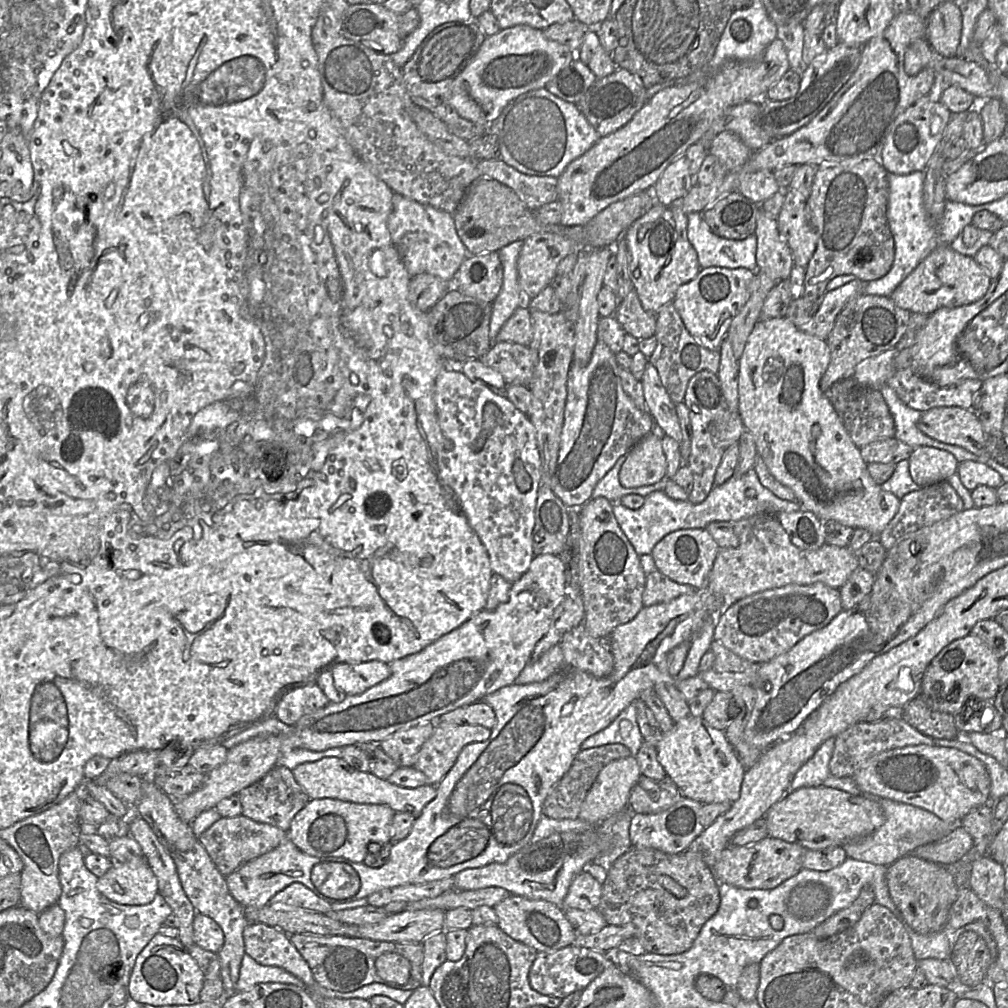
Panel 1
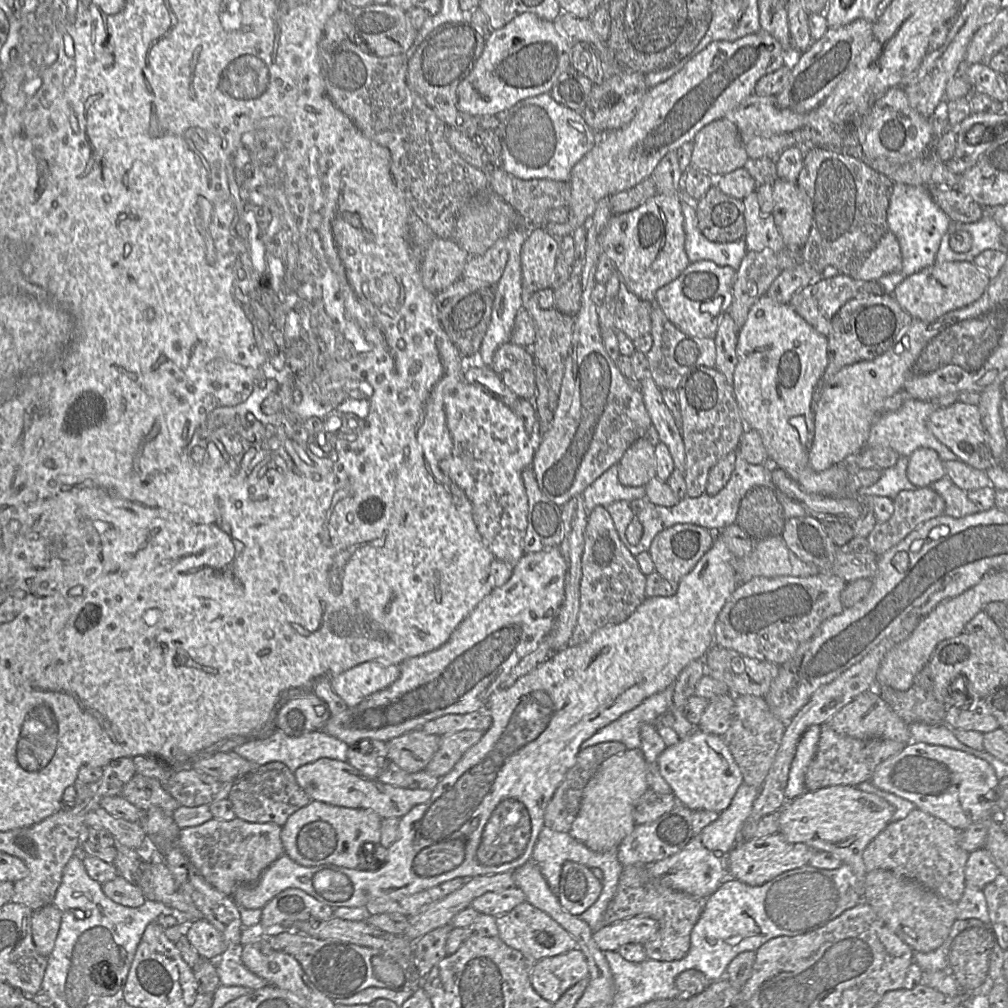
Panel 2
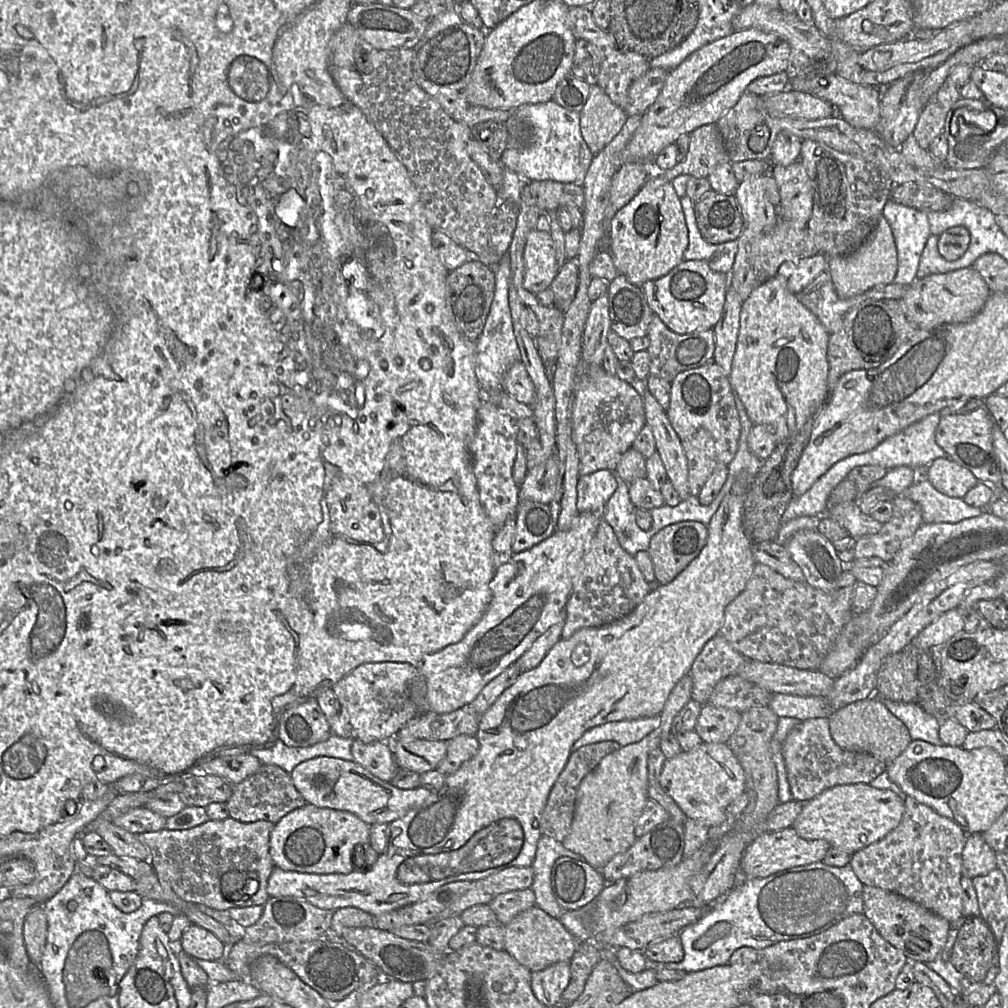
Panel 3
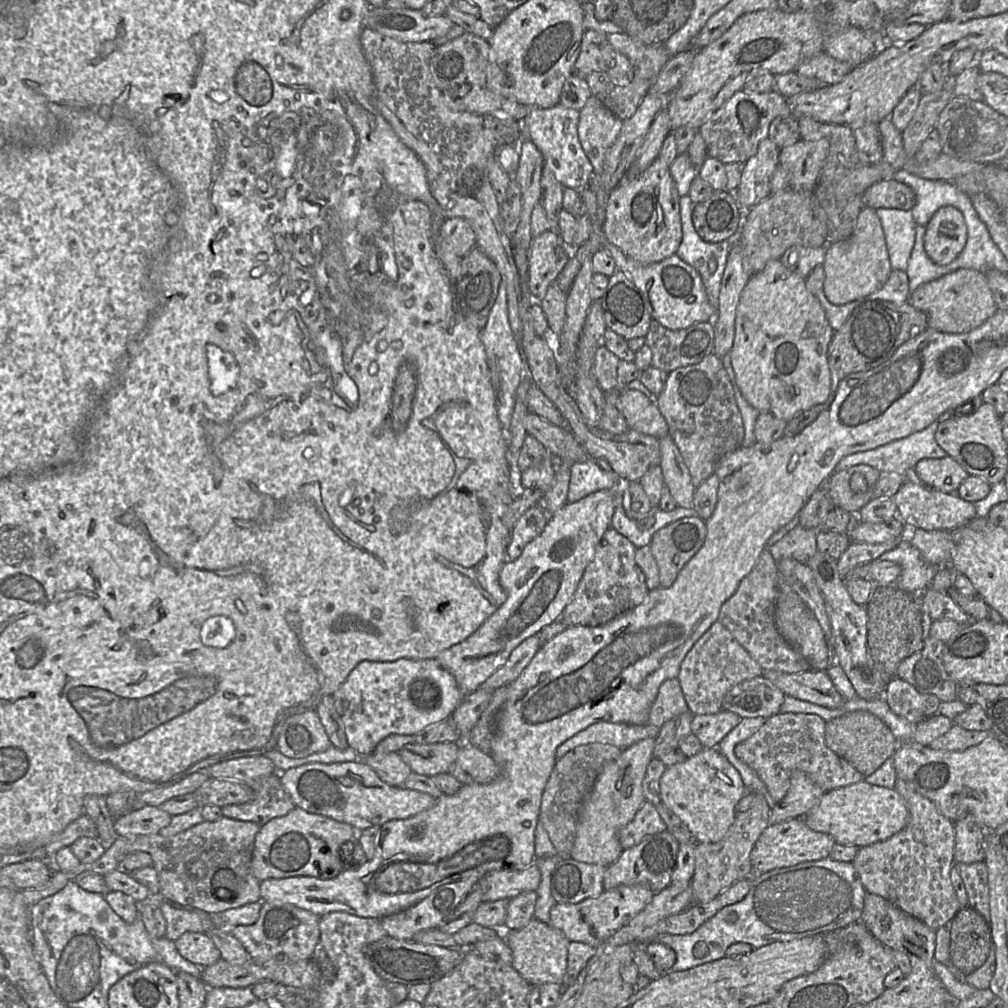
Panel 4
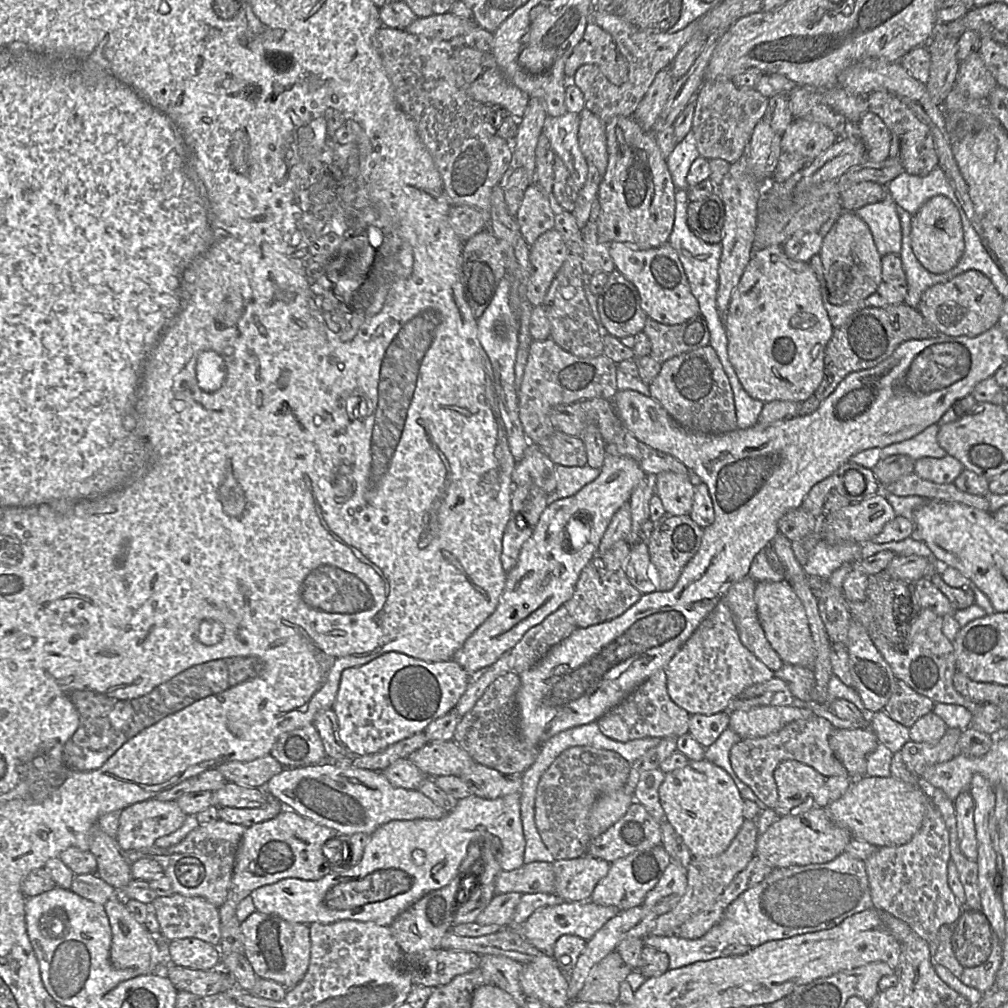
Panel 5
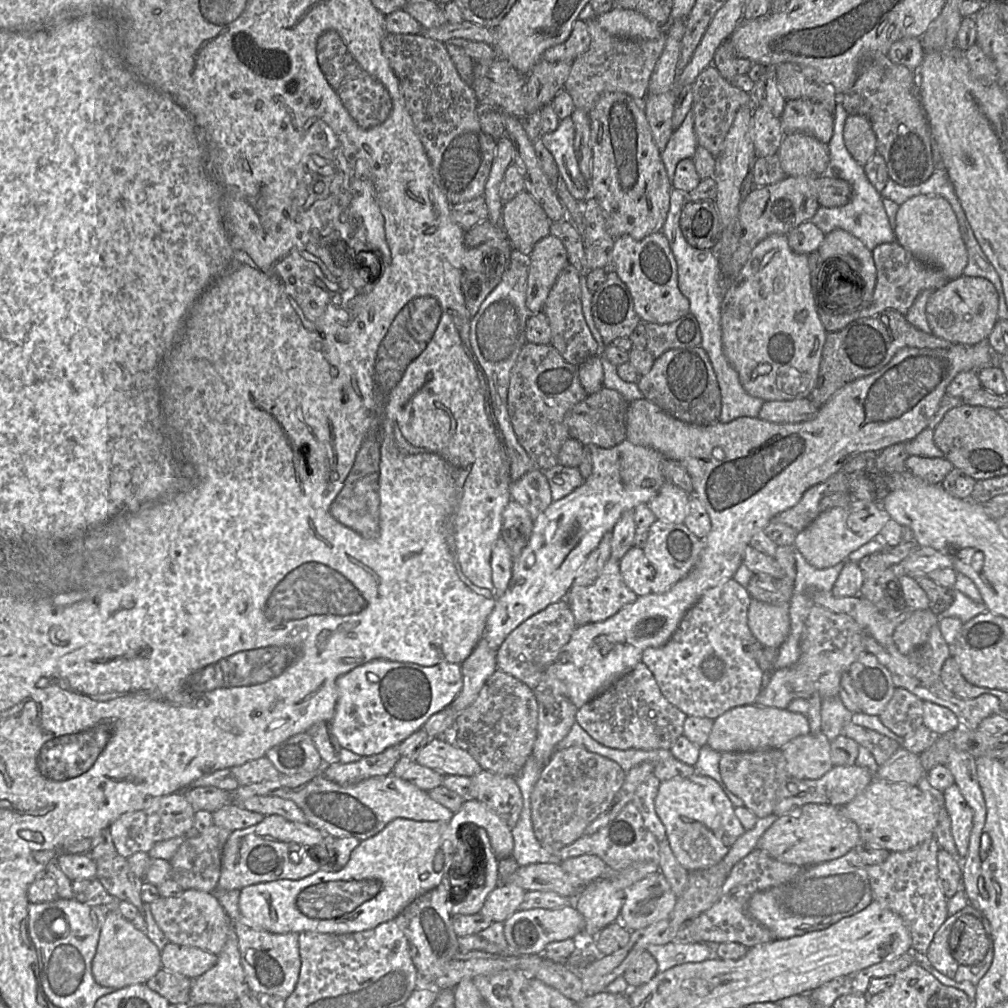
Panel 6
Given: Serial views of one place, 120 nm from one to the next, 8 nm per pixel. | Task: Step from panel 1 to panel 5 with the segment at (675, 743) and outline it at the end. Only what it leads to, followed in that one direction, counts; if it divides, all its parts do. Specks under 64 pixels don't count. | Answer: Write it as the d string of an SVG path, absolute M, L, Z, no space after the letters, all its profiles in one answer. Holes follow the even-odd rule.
M688 761L688 764L667 774L658 789L659 800L666 820L673 826L688 847L692 857L715 857L724 852L744 823L742 798L732 777L710 761Z

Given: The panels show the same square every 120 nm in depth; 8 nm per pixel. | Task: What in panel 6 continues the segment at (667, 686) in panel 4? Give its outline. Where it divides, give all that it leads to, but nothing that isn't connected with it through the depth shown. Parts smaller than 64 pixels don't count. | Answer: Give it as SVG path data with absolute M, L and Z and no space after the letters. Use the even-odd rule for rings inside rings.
M640 662L578 708L575 720L594 740L610 748L669 750L683 734L686 717L664 698L653 674Z

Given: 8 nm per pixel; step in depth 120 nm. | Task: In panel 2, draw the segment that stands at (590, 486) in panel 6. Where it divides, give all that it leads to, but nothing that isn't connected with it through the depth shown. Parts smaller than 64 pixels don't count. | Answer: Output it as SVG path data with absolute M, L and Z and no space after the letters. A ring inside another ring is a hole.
M554 547L539 552L524 554L518 563L513 567L512 575L507 583L503 586L494 588L478 606L459 624L459 626L451 634L446 643L436 650L406 659L400 666L400 676L389 687L375 692L361 701L354 707L347 707L344 711L335 716L330 716L328 721L323 726L323 731L329 735L338 738L348 745L364 740L375 739L383 742L401 736L405 733L411 732L416 729L422 729L422 726L430 720L436 719L446 714L464 714L478 710L481 707L487 706L487 702L491 695L497 691L502 683L507 678L511 670L528 654L533 652L543 640L545 636L551 633L554 628L555 621L559 609L564 601L565 594L565 576L566 576L566 563L560 552L559 547Z

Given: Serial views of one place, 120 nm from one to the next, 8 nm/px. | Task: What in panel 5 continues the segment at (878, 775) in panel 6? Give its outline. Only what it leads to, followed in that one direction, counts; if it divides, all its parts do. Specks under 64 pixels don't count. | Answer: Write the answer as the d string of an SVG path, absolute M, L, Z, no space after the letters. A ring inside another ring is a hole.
M947 728L936 742L908 741L900 751L903 762L912 774L920 777L926 768L959 755L957 743L961 734L958 728Z

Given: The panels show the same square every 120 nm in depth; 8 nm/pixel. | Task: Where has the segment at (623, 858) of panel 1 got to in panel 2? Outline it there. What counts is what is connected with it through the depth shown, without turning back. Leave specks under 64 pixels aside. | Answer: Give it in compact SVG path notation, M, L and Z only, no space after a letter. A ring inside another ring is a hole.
M635 863L623 866L617 890L607 906L602 925L633 916L653 918L659 923L659 930L643 944L647 957L658 961L680 960L690 949L691 932L704 910L706 899L662 885L651 875L646 864Z

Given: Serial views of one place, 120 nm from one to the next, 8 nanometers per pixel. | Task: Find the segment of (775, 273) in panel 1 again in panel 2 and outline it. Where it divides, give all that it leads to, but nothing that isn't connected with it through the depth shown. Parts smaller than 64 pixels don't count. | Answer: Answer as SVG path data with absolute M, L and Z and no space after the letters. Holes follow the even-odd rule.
M756 191L746 196L742 202L746 225L743 240L746 243L747 250L782 250L785 244L774 223L773 216L761 211Z

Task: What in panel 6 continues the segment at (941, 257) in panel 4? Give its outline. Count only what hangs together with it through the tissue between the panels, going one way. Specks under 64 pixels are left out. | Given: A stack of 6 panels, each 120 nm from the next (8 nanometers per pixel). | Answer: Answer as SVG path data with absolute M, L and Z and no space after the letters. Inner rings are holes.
M937 195L911 197L899 205L893 231L897 243L916 258L941 269L948 279L962 275L967 265L967 250L956 215L944 198Z

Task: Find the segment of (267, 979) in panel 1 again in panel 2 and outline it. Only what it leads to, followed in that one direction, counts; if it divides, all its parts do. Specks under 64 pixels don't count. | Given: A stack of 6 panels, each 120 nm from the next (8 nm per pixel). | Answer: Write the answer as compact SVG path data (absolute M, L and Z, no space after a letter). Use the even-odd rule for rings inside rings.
M241 946L228 947L216 960L220 984L224 986L241 986L251 990L260 989L268 983L248 970L242 963Z

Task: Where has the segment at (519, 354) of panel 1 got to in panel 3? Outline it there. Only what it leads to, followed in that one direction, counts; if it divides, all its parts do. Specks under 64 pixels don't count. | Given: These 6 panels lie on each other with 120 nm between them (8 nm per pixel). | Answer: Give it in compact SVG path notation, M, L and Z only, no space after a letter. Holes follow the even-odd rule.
M521 361L514 363L505 373L502 380L502 391L520 403L527 406L534 405L536 390Z

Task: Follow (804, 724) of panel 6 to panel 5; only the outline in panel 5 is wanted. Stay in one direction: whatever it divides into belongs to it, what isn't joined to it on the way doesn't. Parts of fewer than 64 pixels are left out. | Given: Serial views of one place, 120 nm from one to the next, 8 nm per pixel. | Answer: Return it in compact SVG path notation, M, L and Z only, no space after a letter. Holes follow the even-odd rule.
M792 705L761 706L729 712L728 728L737 733L741 739L764 737L790 722L808 719L814 715L810 709Z

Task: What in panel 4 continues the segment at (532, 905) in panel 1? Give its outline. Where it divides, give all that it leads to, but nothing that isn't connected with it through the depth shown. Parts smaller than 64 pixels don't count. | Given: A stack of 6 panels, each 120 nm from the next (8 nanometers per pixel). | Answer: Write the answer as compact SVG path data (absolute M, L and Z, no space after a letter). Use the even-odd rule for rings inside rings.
M532 918L523 928L504 931L504 934L512 951L512 966L530 985L546 983L563 985L567 968L568 947L571 941L560 930Z

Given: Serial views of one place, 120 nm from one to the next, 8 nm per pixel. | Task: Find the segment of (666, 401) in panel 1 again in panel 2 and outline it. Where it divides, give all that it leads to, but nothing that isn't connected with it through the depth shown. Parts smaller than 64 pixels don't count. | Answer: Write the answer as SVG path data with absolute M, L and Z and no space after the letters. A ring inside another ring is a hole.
M651 376L640 382L640 391L651 424L656 428L660 442L664 443L671 454L675 470L684 472L685 448L679 427L666 406L661 390Z

